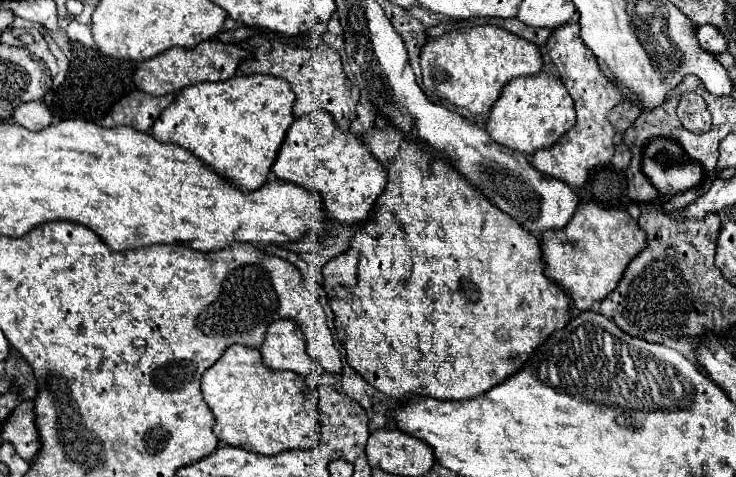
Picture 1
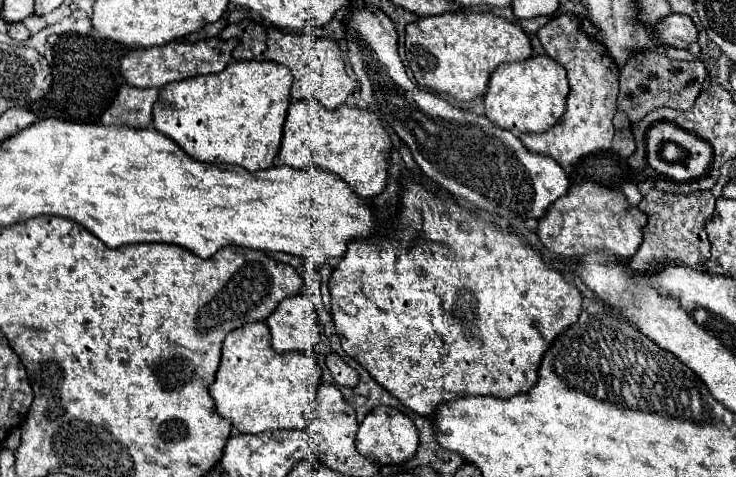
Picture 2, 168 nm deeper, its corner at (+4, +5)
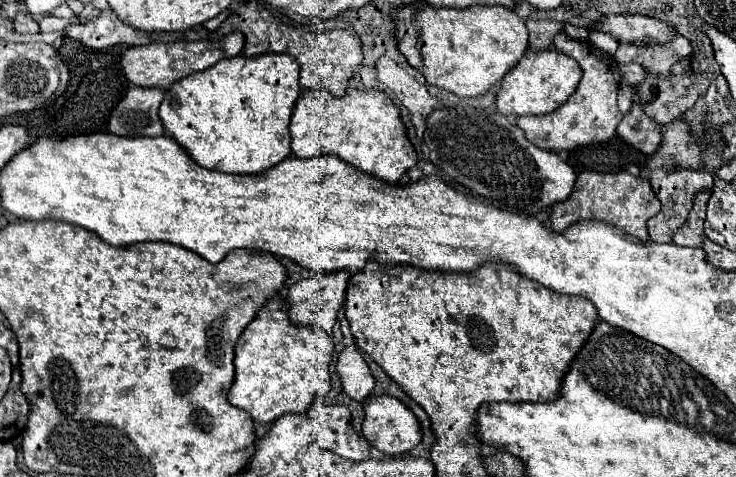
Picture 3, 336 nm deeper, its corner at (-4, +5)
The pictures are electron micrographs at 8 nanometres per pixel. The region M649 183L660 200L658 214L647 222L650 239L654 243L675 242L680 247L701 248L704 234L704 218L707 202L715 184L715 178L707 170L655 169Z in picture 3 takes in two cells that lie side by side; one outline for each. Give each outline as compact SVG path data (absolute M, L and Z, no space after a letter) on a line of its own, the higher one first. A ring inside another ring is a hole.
M655 169L651 173L649 183L660 200L661 208L658 214L647 222L647 229L650 239L654 243L672 242L673 236L679 229L683 229L686 222L689 222L689 215L692 212L696 197L702 192L712 192L715 178L707 170L677 169L665 170Z
M711 192L700 193L694 202L692 212L689 215L689 222L686 222L683 229L679 229L673 236L672 242L680 247L701 248L704 234L704 218L707 209L707 202Z

